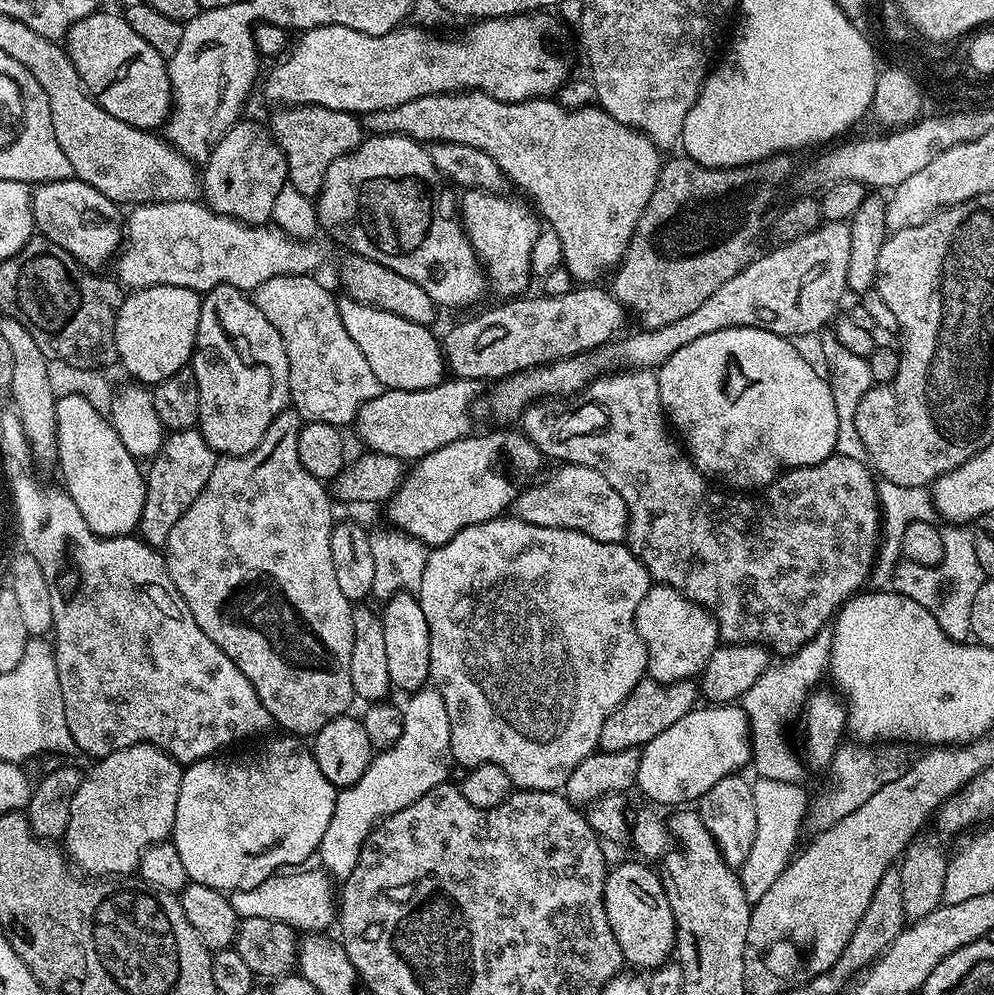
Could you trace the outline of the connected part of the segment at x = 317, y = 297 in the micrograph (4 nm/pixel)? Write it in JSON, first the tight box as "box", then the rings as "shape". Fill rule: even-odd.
{"box":[251,275,382,425],"shape":[[[315,275],[279,276],[262,282],[251,293],[252,301],[270,318],[270,326],[282,334],[290,370],[290,404],[301,421],[351,425],[358,410],[370,398],[379,396],[382,385],[366,362],[354,338],[346,334],[338,314],[337,297],[316,281]]]}

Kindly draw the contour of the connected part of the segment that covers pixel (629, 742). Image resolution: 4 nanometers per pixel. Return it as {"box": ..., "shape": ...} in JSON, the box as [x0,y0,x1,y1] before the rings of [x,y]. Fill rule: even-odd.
{"box":[599,678,698,751],"shape":[[[651,678],[640,680],[638,686],[634,686],[634,690],[630,690],[627,698],[614,710],[614,714],[606,718],[600,735],[599,751],[639,749],[649,744],[654,738],[658,738],[662,730],[674,726],[678,718],[691,712],[697,704],[698,688],[692,680],[679,680],[669,684],[663,684]]]}

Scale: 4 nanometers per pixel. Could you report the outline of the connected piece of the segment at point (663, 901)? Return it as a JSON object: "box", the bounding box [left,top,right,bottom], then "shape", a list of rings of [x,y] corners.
{"box":[604,862,676,970],"shape":[[[623,862],[609,871],[604,883],[604,905],[610,930],[618,938],[625,961],[636,968],[651,970],[669,963],[676,947],[676,923],[670,910],[663,879],[647,868],[647,863]]]}

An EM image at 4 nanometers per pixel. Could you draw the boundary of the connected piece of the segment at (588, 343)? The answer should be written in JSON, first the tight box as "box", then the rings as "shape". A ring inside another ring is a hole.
{"box":[442,286,626,382],"shape":[[[576,286],[571,292],[561,296],[524,294],[519,298],[508,298],[500,302],[497,308],[488,308],[485,312],[454,325],[445,336],[442,336],[447,371],[458,380],[495,382],[543,364],[552,364],[555,360],[582,356],[596,348],[605,347],[609,341],[625,331],[623,328],[626,310],[611,291],[600,287]]]}

